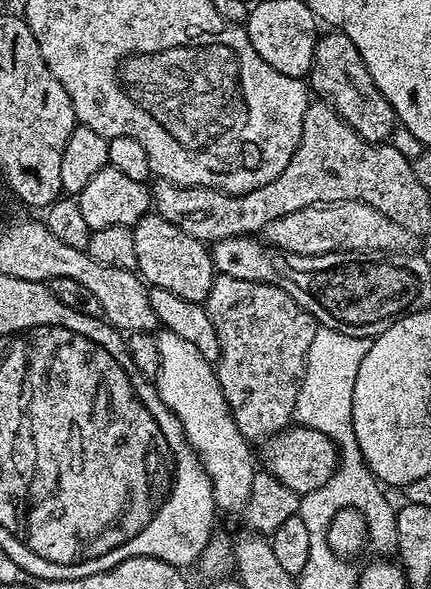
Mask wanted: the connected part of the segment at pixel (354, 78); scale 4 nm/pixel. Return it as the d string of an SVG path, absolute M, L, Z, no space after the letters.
M328 31L325 37L323 34L317 40L310 74L310 89L367 141L387 142L398 124L394 107L390 107L386 95L378 91L374 79L370 79L370 71L366 71L366 63L362 55L358 55L358 47L350 43L345 33Z

